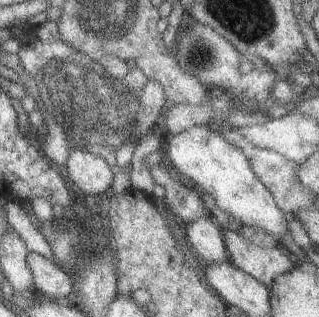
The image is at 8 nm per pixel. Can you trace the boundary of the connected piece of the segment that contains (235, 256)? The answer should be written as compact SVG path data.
M223 228L223 244L231 266L249 274L267 290L271 288L273 280L277 280L277 276L285 276L297 264L293 256L281 252L279 246L277 248L257 244L251 246L237 232L231 232L227 228Z

